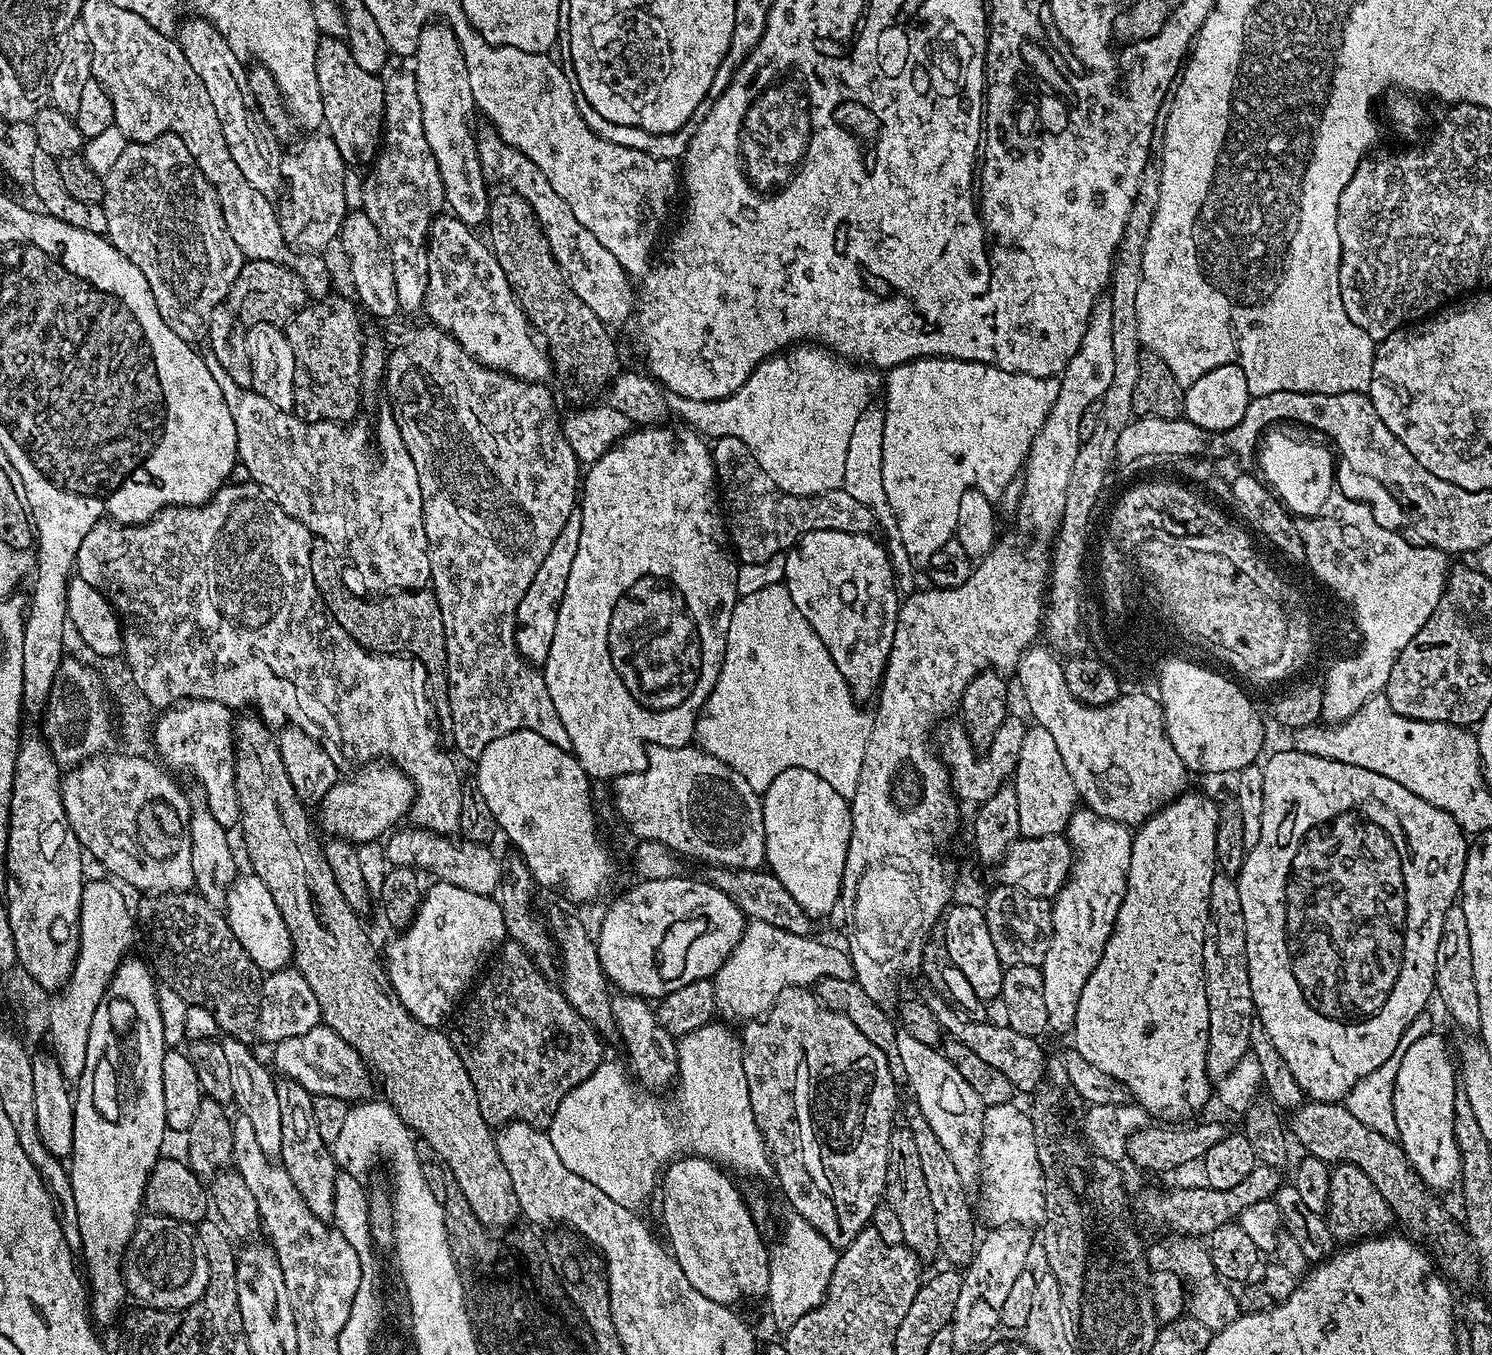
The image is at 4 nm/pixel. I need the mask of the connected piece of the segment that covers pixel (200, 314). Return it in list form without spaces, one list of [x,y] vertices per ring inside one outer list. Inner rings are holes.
[[[172,132],[162,134],[145,144],[128,142],[122,154],[119,155],[118,162],[104,177],[103,206],[108,227],[106,233],[108,239],[112,241],[118,251],[126,254],[126,258],[130,258],[130,262],[134,262],[134,266],[138,266],[138,270],[142,274],[146,274],[146,282],[150,282],[150,294],[154,294],[154,302],[158,306],[158,314],[162,314],[162,322],[166,322],[166,326],[170,326],[170,330],[174,330],[174,334],[178,334],[178,338],[189,342],[203,341],[208,335],[210,314],[214,314],[214,310],[227,301],[230,286],[234,282],[234,278],[238,278],[238,270],[242,270],[246,257],[242,254],[242,250],[238,250],[234,238],[230,238],[230,230],[226,226],[226,218],[222,214],[222,206],[218,202],[214,186],[210,186],[210,182],[204,177],[203,167],[198,163],[192,149],[185,144],[181,136],[176,136]]]

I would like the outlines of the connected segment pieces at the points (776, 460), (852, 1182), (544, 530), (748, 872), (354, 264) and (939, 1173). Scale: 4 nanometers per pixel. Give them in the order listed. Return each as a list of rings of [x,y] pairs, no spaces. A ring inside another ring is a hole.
[[[800,342],[764,360],[734,394],[721,400],[688,400],[685,396],[668,396],[668,407],[681,416],[690,428],[705,438],[733,436],[740,438],[757,456],[760,466],[782,489],[796,496],[822,495],[841,487],[845,473],[846,450],[861,413],[873,403],[872,395],[882,388],[879,371],[853,362],[815,343]]]
[[[795,986],[784,988],[782,994],[774,1002],[769,1012],[765,1012],[759,1020],[749,1020],[742,1028],[742,1043],[744,1045],[744,1069],[746,1070],[746,1086],[750,1090],[750,1106],[754,1110],[754,1118],[758,1130],[764,1139],[764,1146],[768,1149],[770,1157],[770,1168],[776,1171],[776,1180],[784,1191],[786,1199],[792,1203],[791,1211],[802,1217],[826,1242],[833,1244],[838,1250],[846,1249],[863,1228],[869,1227],[872,1214],[884,1198],[884,1187],[886,1186],[886,1170],[888,1169],[888,1147],[890,1138],[894,1131],[892,1119],[896,1116],[896,1088],[898,1081],[892,1077],[890,1066],[886,1062],[886,1054],[850,1022],[850,1018],[843,1012],[830,1010],[817,998],[815,991],[807,987]]]
[[[435,326],[427,327],[428,328],[418,329],[401,348],[391,349],[390,355],[387,357],[386,390],[388,386],[388,396],[392,399],[390,411],[396,418],[396,425],[400,428],[402,442],[406,442],[406,450],[410,450],[410,458],[414,458],[414,470],[418,470],[418,486],[422,486],[422,514],[424,515],[426,538],[428,539],[428,553],[430,554],[430,566],[432,567],[430,588],[431,591],[436,594],[436,601],[442,610],[442,626],[446,630],[446,654],[448,655],[448,687],[446,689],[446,695],[448,695],[448,712],[452,715],[452,740],[456,743],[457,750],[460,751],[462,755],[469,756],[469,761],[472,762],[479,760],[482,750],[486,750],[486,746],[490,746],[490,742],[494,742],[494,738],[502,738],[511,732],[521,732],[524,728],[534,734],[542,734],[542,738],[546,738],[546,742],[554,742],[554,746],[571,749],[570,734],[566,734],[566,726],[562,726],[562,718],[558,718],[558,710],[554,710],[554,702],[550,699],[550,690],[546,690],[544,673],[539,667],[527,664],[522,658],[522,654],[518,654],[516,643],[514,642],[514,634],[516,633],[516,611],[518,610],[518,602],[522,602],[522,594],[526,594],[530,582],[534,582],[534,574],[538,574],[538,566],[542,566],[542,561],[546,559],[546,554],[550,551],[550,546],[554,546],[554,538],[558,538],[558,534],[562,534],[562,526],[566,526],[570,514],[577,511],[578,481],[582,476],[582,465],[580,461],[576,459],[574,450],[570,450],[570,442],[564,438],[562,424],[558,416],[556,420],[556,404],[552,401],[552,392],[547,388],[549,386],[547,383],[518,380],[515,376],[510,376],[506,372],[497,372],[494,368],[488,368],[485,364],[479,364],[474,357],[466,354],[466,350],[462,350],[460,343],[458,343],[449,332]]]
[[[712,866],[707,869],[707,872],[708,883],[718,890],[722,890],[722,894],[726,894],[726,898],[730,898],[730,902],[734,902],[734,906],[738,906],[740,913],[748,920],[767,922],[768,925],[778,926],[778,930],[786,930],[790,934],[813,935],[813,917],[808,916],[806,910],[802,910],[802,906],[798,906],[798,902],[794,902],[790,890],[786,890],[786,886],[782,886],[782,882],[778,882],[778,878],[771,870]]]
[[[352,210],[344,217],[338,244],[344,247],[344,256],[348,259],[348,276],[356,287],[355,299],[362,306],[364,303],[372,315],[381,316],[384,320],[390,319],[400,308],[398,294],[395,292],[394,274],[389,264],[389,257],[386,255],[384,240],[364,211]]]
[[[913,1114],[908,1124],[907,1127],[914,1138],[914,1146],[918,1149],[922,1175],[926,1178],[926,1190],[930,1190],[930,1203],[934,1205],[934,1223],[938,1225],[938,1242],[940,1243],[939,1255],[945,1256],[952,1263],[949,1265],[966,1266],[972,1261],[978,1243],[976,1220],[972,1217],[972,1208],[968,1205],[967,1194],[964,1193],[967,1192],[966,1186],[958,1178],[958,1170],[950,1159],[950,1154],[946,1154],[942,1142],[938,1142],[938,1134],[930,1130],[926,1118]]]

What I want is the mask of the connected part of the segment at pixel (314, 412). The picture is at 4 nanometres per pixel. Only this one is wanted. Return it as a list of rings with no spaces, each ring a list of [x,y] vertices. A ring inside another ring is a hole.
[[[329,294],[295,312],[286,325],[294,350],[294,411],[302,420],[357,419],[356,411],[362,405],[360,367],[366,331],[360,325],[357,305],[349,300]]]

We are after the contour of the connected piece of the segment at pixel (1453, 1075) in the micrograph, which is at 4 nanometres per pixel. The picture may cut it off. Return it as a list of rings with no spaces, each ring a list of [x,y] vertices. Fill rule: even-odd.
[[[1435,1031],[1428,1032],[1414,1046],[1399,1057],[1398,1076],[1394,1082],[1394,1122],[1398,1143],[1408,1156],[1412,1169],[1423,1179],[1424,1183],[1433,1190],[1448,1188],[1460,1179],[1460,1155],[1454,1138],[1454,1098],[1458,1091],[1458,1068],[1454,1056],[1448,1053],[1448,1044],[1442,1037],[1436,1036]]]

